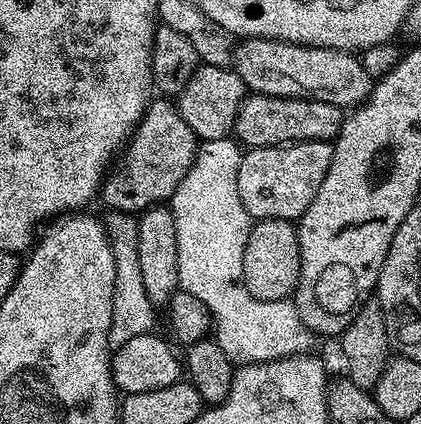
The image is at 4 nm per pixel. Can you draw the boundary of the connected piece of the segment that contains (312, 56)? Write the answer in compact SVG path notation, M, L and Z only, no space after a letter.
M244 39L237 46L234 70L240 74L249 92L283 99L325 101L341 109L354 109L372 91L374 80L363 62L353 53L277 39Z

